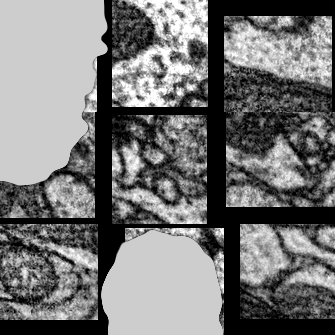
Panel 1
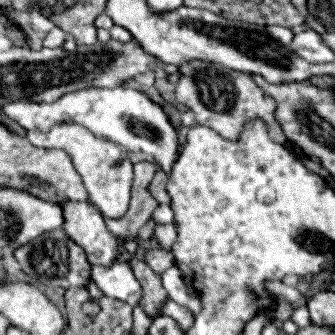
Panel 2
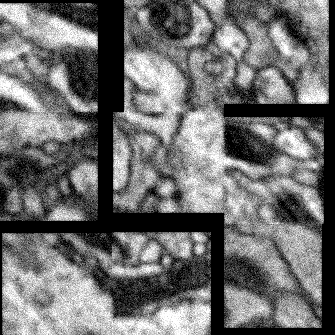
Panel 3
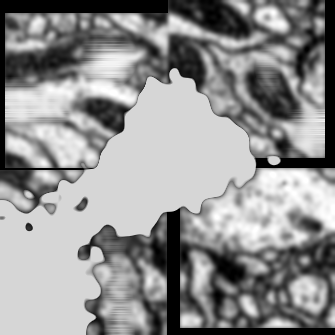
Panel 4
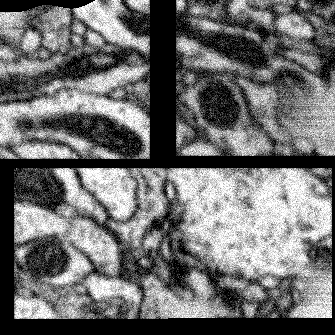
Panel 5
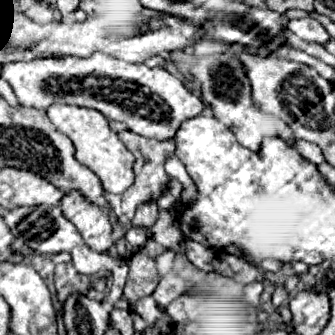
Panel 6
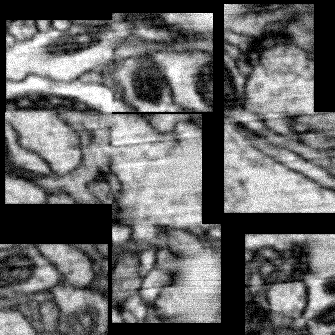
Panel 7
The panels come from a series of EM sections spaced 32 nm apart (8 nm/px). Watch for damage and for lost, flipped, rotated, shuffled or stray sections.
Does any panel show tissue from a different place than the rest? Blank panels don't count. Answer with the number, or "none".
1

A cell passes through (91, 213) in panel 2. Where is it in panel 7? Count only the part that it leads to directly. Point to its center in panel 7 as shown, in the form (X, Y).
(75, 270)

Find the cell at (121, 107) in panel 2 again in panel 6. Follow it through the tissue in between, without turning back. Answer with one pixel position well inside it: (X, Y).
(152, 103)

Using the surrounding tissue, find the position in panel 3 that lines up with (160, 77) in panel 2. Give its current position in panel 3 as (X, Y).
(31, 63)

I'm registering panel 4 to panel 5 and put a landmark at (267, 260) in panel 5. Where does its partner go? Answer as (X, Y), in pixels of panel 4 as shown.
(266, 232)

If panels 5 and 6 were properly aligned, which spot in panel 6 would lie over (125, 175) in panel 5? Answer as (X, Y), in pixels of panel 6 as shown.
(120, 147)

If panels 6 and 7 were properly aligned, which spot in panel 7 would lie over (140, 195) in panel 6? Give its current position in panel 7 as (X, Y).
(88, 173)

